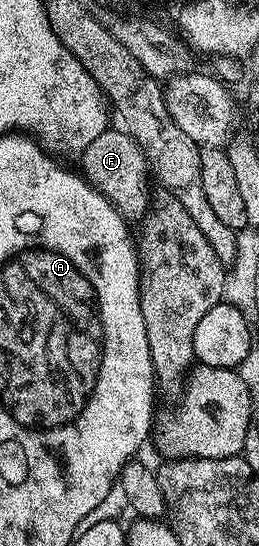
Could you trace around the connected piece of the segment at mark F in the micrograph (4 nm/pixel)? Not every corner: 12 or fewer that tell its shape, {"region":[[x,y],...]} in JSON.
{"region":[[112,127],[82,151],[85,180],[140,218],[145,195],[145,152]]}

